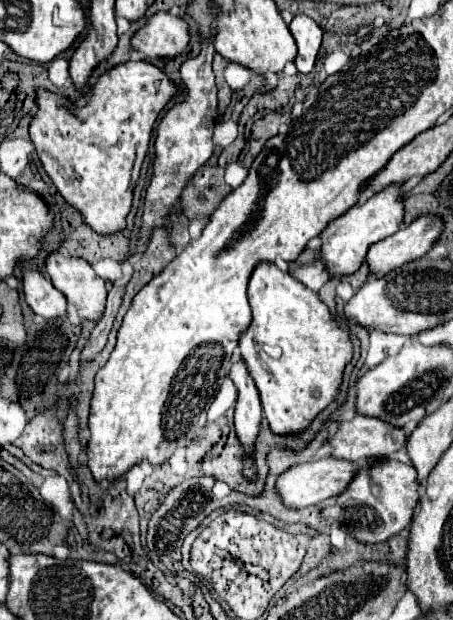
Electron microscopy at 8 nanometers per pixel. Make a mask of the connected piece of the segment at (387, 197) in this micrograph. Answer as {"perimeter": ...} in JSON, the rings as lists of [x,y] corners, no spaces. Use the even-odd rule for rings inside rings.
{"perimeter":[[[388,186],[382,192],[374,194],[368,198],[362,206],[352,206],[346,214],[338,216],[334,222],[330,222],[324,232],[320,234],[324,246],[320,250],[320,258],[324,260],[326,272],[330,278],[334,276],[348,276],[354,274],[360,264],[364,262],[366,250],[370,244],[384,240],[386,236],[394,234],[402,222],[402,196],[400,196],[400,186]]]}

